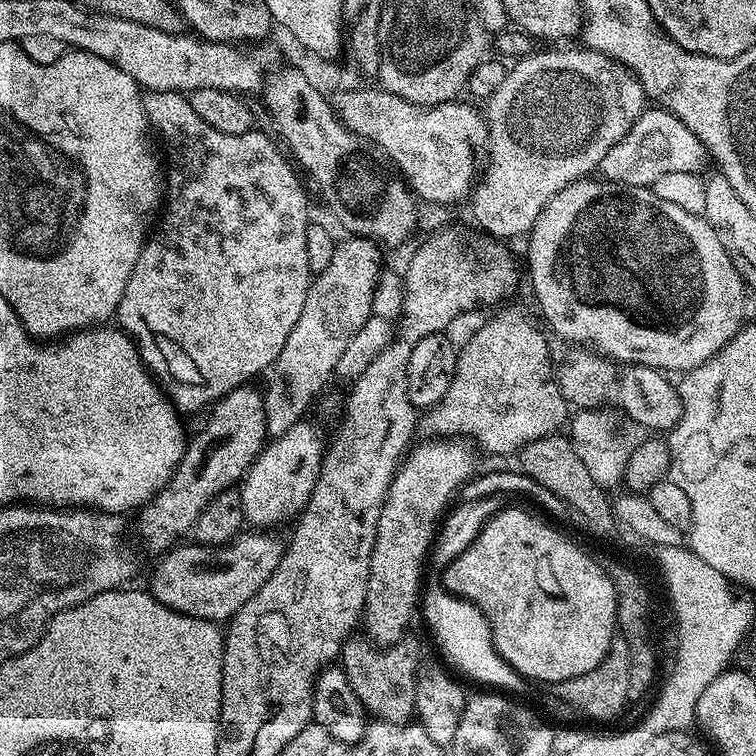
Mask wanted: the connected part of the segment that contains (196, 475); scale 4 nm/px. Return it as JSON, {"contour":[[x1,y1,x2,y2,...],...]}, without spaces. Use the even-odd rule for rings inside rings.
{"contour":[[256,386,238,387,212,405,204,429,193,440,191,437,187,441,182,458,168,479,167,486,139,511,140,521,136,528,141,538,148,543,150,551,163,554,181,538,187,537,198,522,198,514,210,506,218,493,239,485,248,473,249,466,264,449,269,439,264,394,259,387,252,387]]}

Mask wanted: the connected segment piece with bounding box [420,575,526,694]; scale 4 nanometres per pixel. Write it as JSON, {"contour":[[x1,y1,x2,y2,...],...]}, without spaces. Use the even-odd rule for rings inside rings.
{"contour":[[439,575,430,576,427,577,422,590,420,610,422,616,424,612,424,618,443,656,446,657,445,663,453,669,458,668,468,677,482,683,482,686,497,688,510,694,520,691,524,684,526,685,525,677,514,671,501,657,500,652,496,651,488,620,481,614,480,609,471,601,449,592]]}

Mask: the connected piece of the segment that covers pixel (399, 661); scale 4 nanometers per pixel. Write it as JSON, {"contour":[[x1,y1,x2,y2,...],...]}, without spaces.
{"contour":[[353,635,345,642,344,649,340,651,338,657,339,667,343,668,354,694,358,694,358,702,362,702,365,713,369,717,385,720,391,724,409,723,416,714,416,674,422,667,419,642,405,638,396,644,381,646,359,635]]}

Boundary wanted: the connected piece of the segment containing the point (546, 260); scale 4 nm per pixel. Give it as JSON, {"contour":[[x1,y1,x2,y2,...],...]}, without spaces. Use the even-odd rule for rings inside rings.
{"contour":[[585,178,576,180,572,184,567,184,538,214,531,232,527,233,528,240,528,268,526,264,526,276,532,279,532,292,536,295,536,300,540,303,540,312,544,315,549,326,557,332,567,343,572,346,583,346,598,356,605,356,608,360,620,366,641,364,659,369,665,374,685,374,701,368,712,356,717,356,738,334,744,320,744,292,746,285,744,279,740,277,740,271,734,266,730,254,718,242,718,234,708,225,708,221,703,216,686,214,686,210,666,202,663,198,658,198,651,187,630,186,629,184,619,184,613,180,603,178]]}

